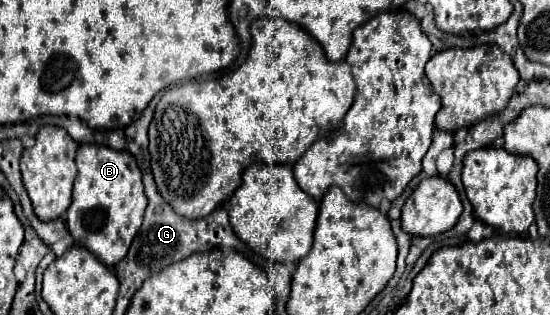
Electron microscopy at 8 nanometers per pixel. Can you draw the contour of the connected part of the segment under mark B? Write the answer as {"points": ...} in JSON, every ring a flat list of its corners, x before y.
{"points":[[84,144,78,148,76,166,78,176,74,180,72,204,66,212,66,226,76,246,80,242,100,262,112,268,128,254,128,248,142,226,146,208,142,172,130,152,96,144]]}

